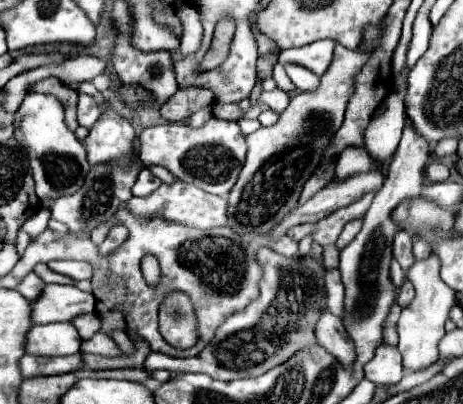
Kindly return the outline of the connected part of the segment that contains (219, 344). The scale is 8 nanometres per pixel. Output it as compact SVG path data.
M259 248L257 260L263 266L263 278L259 282L259 298L245 310L231 314L225 324L215 332L213 342L197 358L173 358L167 354L151 352L145 360L147 370L163 368L169 372L193 372L207 374L215 380L241 380L249 376L261 376L269 368L283 364L289 356L295 356L301 348L317 344L313 336L313 324L321 316L321 308L327 300L325 268L311 256L287 258L271 248Z

